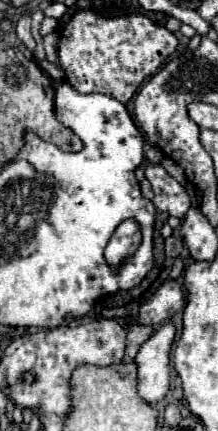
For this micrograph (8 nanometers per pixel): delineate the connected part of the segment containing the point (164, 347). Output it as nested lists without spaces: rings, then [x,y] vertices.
[[[163,323],[139,349],[135,363],[139,369],[139,395],[147,403],[157,403],[169,389],[169,353],[175,339],[175,323]]]

